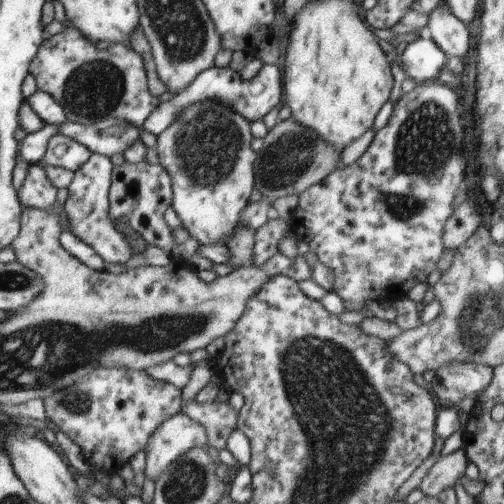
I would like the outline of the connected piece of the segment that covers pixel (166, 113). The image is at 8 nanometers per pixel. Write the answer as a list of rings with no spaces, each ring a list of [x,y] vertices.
[[[265,64],[260,71],[250,80],[244,80],[238,72],[234,72],[228,67],[210,67],[204,72],[197,74],[188,88],[180,91],[171,100],[160,103],[144,121],[143,128],[160,135],[173,121],[192,105],[203,103],[204,101],[217,101],[221,105],[226,105],[229,109],[234,109],[242,114],[244,118],[254,121],[262,121],[262,118],[276,108],[282,102],[282,72],[278,66]]]

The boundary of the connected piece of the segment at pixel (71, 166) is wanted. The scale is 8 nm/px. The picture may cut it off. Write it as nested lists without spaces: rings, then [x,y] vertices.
[[[56,134],[48,140],[46,154],[35,165],[43,169],[48,166],[62,167],[74,172],[90,158],[91,153],[91,150],[80,141]]]

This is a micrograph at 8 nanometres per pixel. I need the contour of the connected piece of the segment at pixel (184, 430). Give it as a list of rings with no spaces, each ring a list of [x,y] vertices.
[[[182,413],[165,422],[148,444],[144,468],[146,478],[156,482],[164,472],[168,472],[168,468],[195,448],[204,448],[212,458],[218,457],[218,451],[210,447],[206,432],[203,425],[196,424]]]

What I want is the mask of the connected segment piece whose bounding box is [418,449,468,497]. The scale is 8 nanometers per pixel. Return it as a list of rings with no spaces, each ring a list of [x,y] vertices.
[[[459,449],[448,456],[439,457],[430,470],[423,477],[420,490],[425,496],[436,496],[446,490],[454,488],[458,478],[463,478],[467,468],[467,456],[463,449]]]

